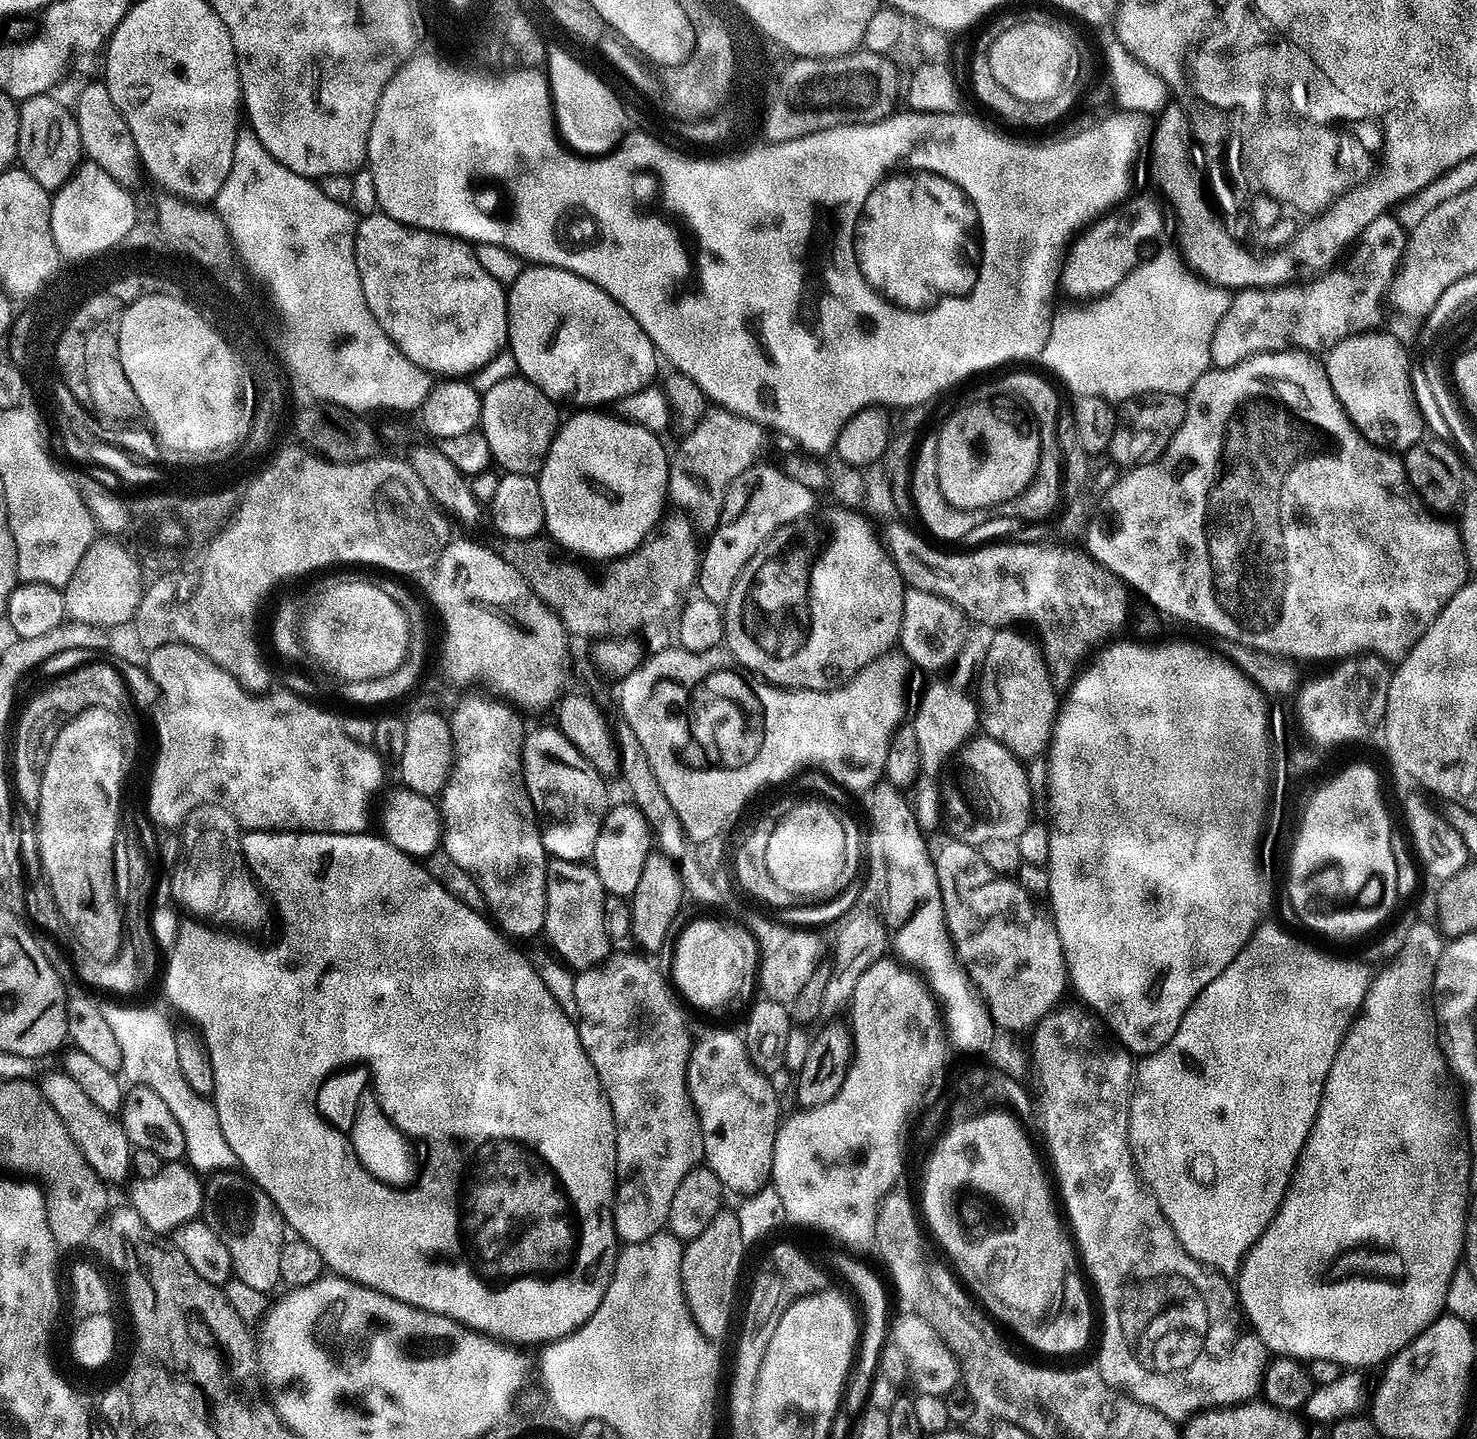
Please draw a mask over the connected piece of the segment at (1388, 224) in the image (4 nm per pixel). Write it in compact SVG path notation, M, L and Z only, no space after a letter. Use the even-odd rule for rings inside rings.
M1385 214L1366 226L1347 253L1348 261L1346 256L1343 263L1312 278L1309 284L1293 282L1279 288L1237 291L1230 302L1230 310L1222 314L1222 322L1218 322L1214 330L1214 338L1210 338L1212 367L1233 368L1259 352L1292 349L1324 354L1348 336L1379 329L1380 303L1385 303L1386 293L1401 266L1408 237L1409 233L1396 221L1395 215Z

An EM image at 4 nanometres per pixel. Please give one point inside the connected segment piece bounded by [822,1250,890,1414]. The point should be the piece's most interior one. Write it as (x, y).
(861, 1278)

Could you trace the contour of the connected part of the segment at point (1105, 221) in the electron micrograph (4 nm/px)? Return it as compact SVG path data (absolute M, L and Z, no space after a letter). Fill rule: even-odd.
M1133 195L1123 205L1121 216L1108 214L1089 225L1074 240L1066 253L1062 269L1062 288L1072 296L1095 298L1106 294L1136 269L1142 259L1140 247L1144 240L1152 240L1164 232L1164 218L1160 208L1148 196Z

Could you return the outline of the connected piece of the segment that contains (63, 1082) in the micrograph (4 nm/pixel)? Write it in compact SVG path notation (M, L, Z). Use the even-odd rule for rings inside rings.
M63 1070L56 1072L44 1072L38 1077L40 1093L54 1106L54 1114L62 1118L62 1126L70 1130L70 1138L82 1150L82 1158L92 1169L96 1171L101 1180L112 1186L120 1186L124 1179L127 1181L132 1167L132 1145L128 1142L128 1136L120 1125L119 1119L113 1113L101 1110L70 1074Z

